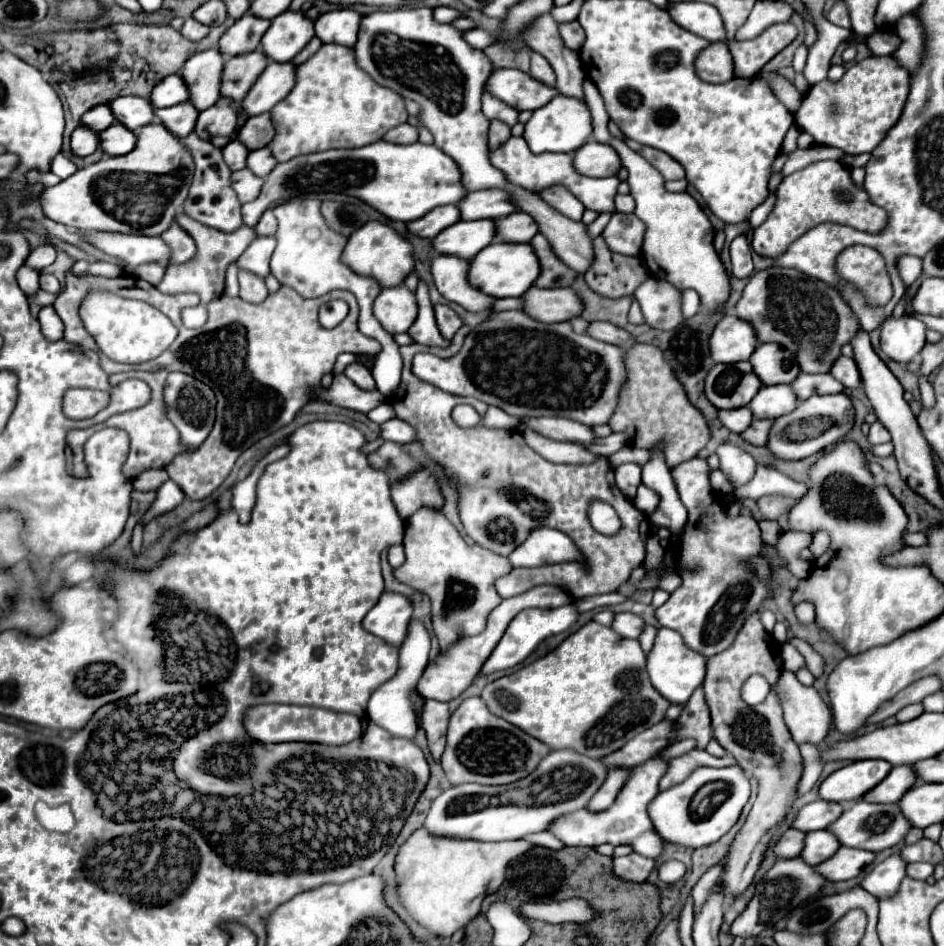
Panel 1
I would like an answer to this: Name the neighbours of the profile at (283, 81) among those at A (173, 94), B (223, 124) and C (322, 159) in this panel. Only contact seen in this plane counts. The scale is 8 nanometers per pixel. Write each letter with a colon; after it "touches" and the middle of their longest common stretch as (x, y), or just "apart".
A: apart
B: touches (244, 110)
C: apart

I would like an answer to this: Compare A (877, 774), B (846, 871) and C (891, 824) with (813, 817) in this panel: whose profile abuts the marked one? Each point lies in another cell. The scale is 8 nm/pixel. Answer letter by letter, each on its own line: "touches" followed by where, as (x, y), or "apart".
A: touches (832, 801)
B: apart
C: touches (837, 818)

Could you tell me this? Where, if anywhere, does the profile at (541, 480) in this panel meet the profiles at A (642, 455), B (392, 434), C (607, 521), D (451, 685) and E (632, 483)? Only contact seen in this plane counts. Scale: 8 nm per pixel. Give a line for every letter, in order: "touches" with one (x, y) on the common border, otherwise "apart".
A: touches (610, 462)
B: touches (408, 424)
C: touches (613, 509)
D: touches (542, 585)
E: touches (620, 489)

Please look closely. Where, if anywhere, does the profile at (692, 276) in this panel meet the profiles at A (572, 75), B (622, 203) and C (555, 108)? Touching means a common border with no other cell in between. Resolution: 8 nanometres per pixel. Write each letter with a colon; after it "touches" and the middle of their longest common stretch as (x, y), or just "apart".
A: touches (583, 90)
B: touches (634, 202)
C: touches (591, 119)

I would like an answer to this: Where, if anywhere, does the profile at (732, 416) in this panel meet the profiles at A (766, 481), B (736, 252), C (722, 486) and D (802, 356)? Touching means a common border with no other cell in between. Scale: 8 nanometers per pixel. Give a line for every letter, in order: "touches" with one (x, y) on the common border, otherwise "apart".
A: apart
B: apart
C: apart
D: apart

